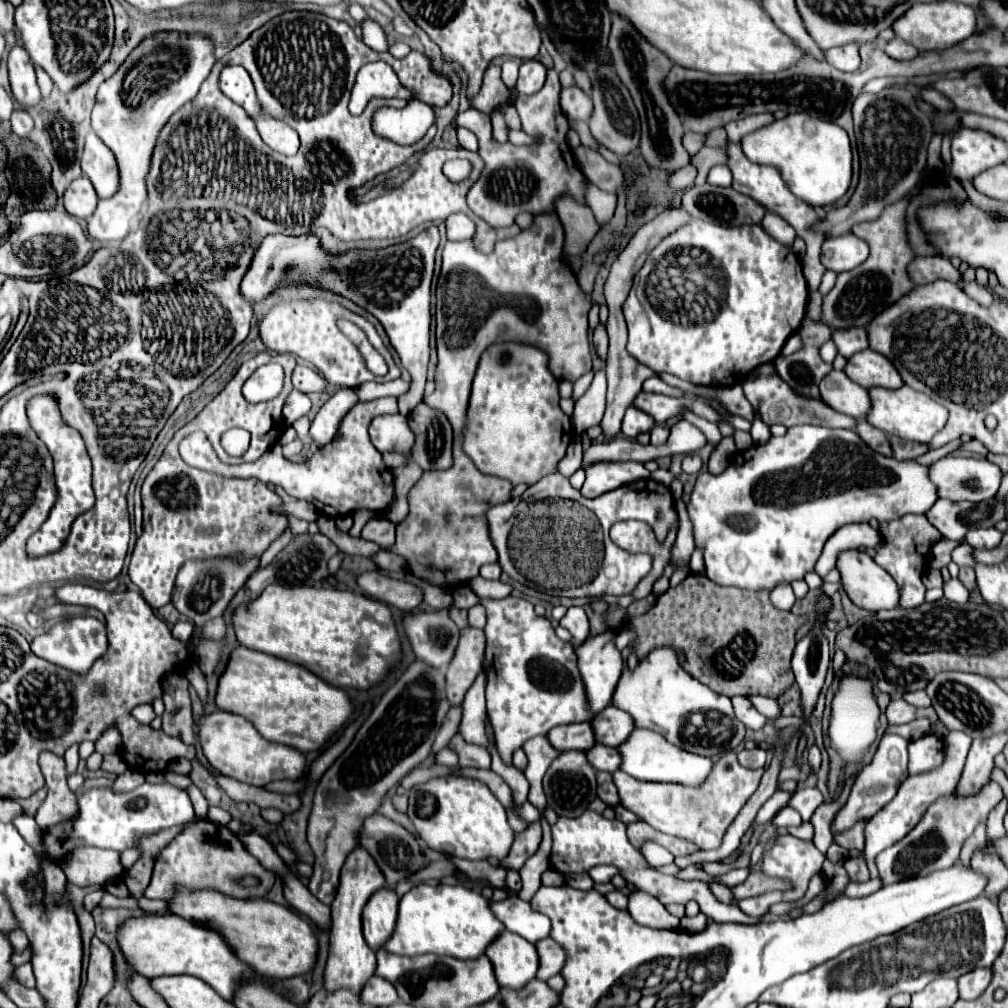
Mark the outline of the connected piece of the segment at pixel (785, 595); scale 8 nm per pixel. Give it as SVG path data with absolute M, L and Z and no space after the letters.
M779 585L771 591L771 601L777 609L783 609L783 611L789 611L795 603L795 595L791 591L791 585Z

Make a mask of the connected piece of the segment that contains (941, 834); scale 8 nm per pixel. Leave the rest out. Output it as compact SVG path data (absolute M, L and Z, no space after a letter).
M989 779L981 787L981 791L975 795L959 797L955 793L949 793L937 799L935 803L931 803L931 807L925 811L925 815L921 817L915 829L911 829L899 843L881 851L881 855L875 857L879 877L883 879L883 883L889 885L889 883L897 883L897 881L911 879L917 875L929 875L937 869L947 869L955 865L965 839L973 835L979 823L987 823L989 813L1001 799L1003 799L1003 791L999 783Z

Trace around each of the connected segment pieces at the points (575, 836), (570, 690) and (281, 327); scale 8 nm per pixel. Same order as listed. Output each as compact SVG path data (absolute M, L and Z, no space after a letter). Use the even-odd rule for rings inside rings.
M585 811L581 817L569 819L569 817L559 817L557 823L551 827L553 833L553 847L549 855L551 869L561 873L561 875L571 875L571 873L587 873L591 867L597 865L615 865L623 879L627 883L637 885L641 891L651 893L657 897L663 905L667 903L681 903L685 905L687 901L697 901L701 907L701 913L711 917L717 923L757 923L757 917L745 915L737 905L725 905L715 899L711 893L709 885L703 881L683 881L677 877L660 873L651 867L645 857L629 843L627 839L627 827L619 819L605 819L603 815L595 811Z
M519 597L501 601L481 599L487 609L487 649L483 671L487 675L487 715L493 723L497 751L505 763L527 739L547 735L549 729L589 719L585 689L575 663L573 645L561 641L549 619L537 617L533 605Z
M307 299L307 301L283 301L279 307L271 307L269 313L265 315L263 323L259 323L259 333L261 333L261 339L267 345L267 349L273 349L279 353L279 347L281 347L281 353L293 353L293 355L313 363L323 373L323 377L335 387L355 389L365 381L377 381L377 383L391 381L391 375L377 377L367 369L365 359L359 353L359 349L339 331L337 323L335 323L337 317L347 317L347 319L355 321L357 325L369 325L369 321L365 317L361 317L337 303L331 303L325 299ZM287 303L293 303L293 307L287 307ZM329 359L333 359L333 363L329 363Z

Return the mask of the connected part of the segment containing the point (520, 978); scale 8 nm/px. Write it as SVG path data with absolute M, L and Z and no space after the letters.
M501 933L497 941L491 943L491 947L485 953L495 969L497 983L505 989L519 991L529 981L537 977L539 967L539 955L535 945L521 939L515 933Z

